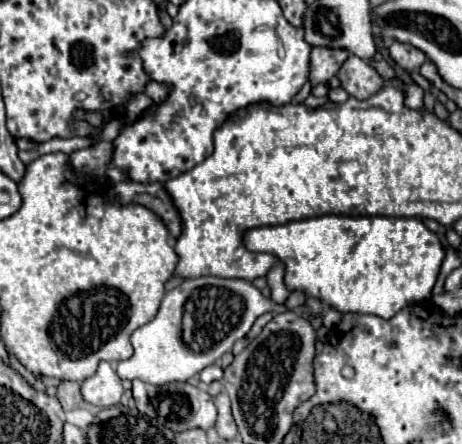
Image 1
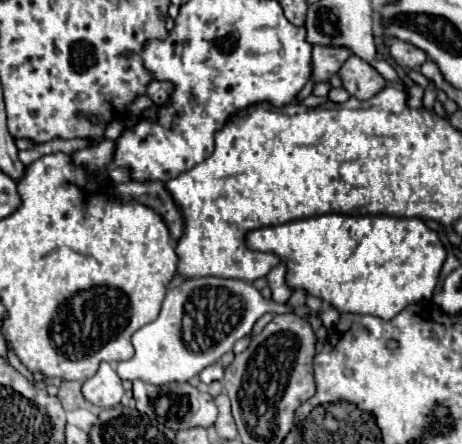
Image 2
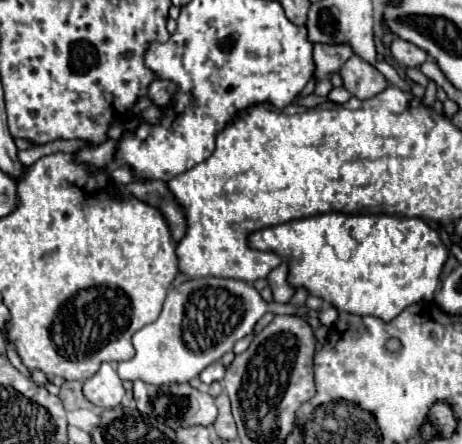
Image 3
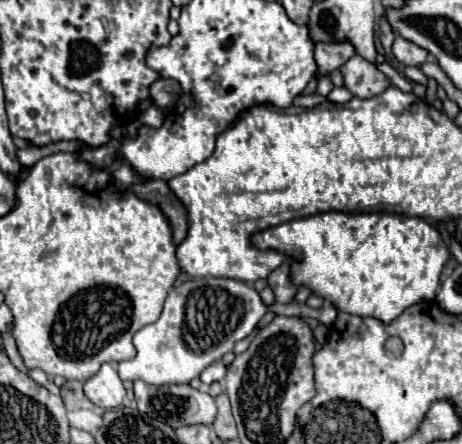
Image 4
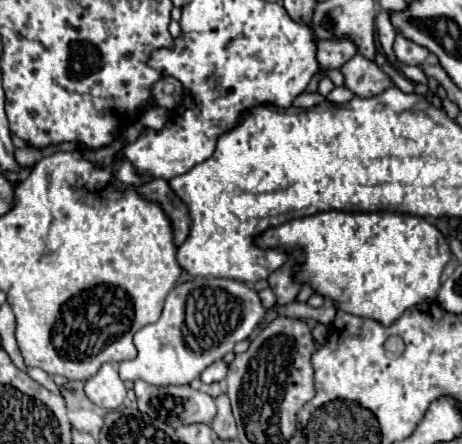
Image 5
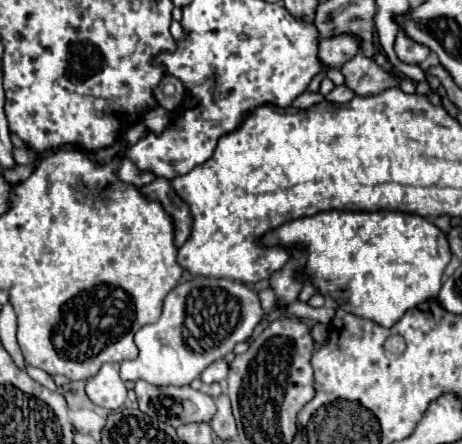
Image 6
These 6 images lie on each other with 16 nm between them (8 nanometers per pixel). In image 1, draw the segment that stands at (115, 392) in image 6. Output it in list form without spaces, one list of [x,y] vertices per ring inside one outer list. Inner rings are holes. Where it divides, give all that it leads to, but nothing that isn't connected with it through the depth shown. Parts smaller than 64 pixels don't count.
[[[100,362],[96,374],[82,382],[84,400],[94,406],[100,406],[100,408],[116,406],[120,402],[122,394],[124,394],[122,380],[118,378],[118,374],[110,362]]]

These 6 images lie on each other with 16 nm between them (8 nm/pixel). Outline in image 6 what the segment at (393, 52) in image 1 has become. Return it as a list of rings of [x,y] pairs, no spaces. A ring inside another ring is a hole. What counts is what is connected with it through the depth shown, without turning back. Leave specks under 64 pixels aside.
[[[398,32],[394,50],[396,50],[398,58],[402,62],[406,62],[406,64],[422,64],[428,58],[428,54],[430,54],[428,46],[414,42],[412,38],[406,36],[406,32]]]

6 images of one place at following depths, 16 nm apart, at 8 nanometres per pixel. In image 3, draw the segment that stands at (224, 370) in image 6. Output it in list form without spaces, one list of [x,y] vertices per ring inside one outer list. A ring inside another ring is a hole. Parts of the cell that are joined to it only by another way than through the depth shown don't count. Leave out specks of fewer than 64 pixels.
[[[214,362],[214,364],[210,364],[210,366],[200,374],[200,380],[202,380],[204,384],[212,384],[212,382],[216,382],[216,380],[222,380],[222,378],[224,378],[224,372],[226,372],[224,364],[222,364],[222,362]]]

